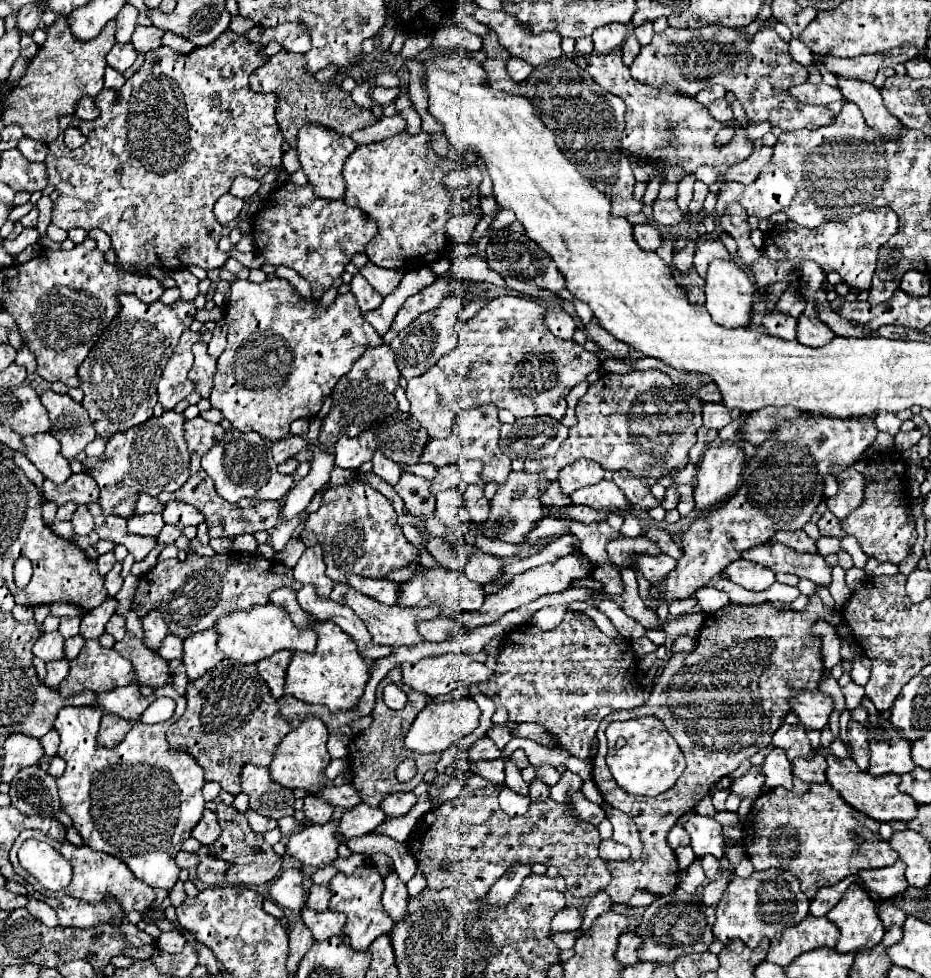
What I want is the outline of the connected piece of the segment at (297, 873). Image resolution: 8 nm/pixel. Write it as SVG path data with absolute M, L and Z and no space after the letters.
M289 868L281 874L279 880L271 884L271 900L277 902L281 908L291 908L291 910L301 910L307 904L307 894L303 888L305 876L301 870Z

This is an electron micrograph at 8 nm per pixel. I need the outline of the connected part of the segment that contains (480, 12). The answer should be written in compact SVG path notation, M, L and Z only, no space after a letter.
M481 7L474 12L474 18L482 24L491 26L492 30L497 30L500 44L511 52L511 56L523 58L533 66L539 66L563 54L561 36L557 32L531 34L515 16L505 12L487 12Z

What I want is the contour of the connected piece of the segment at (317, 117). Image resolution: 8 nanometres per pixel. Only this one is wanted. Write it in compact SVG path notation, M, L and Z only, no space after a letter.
M279 52L269 58L267 64L263 64L259 70L251 74L251 88L253 92L277 92L279 104L277 104L277 122L281 126L281 132L291 148L297 144L297 132L307 122L319 122L339 134L349 136L351 132L365 128L375 122L375 116L371 110L361 108L353 102L349 92L343 92L339 84L335 82L317 82L313 74L305 72L305 56L303 54L291 54L291 52Z

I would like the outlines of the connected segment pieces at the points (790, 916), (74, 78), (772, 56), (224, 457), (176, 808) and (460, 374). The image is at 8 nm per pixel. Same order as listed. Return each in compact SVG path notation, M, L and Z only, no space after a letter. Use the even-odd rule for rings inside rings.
M769 868L755 872L749 878L735 876L715 910L717 920L713 924L713 934L717 940L729 944L733 938L739 938L749 948L757 948L763 938L773 940L785 928L799 924L809 914L809 898L799 890L799 882L791 872Z
M61 18L57 24L47 28L47 42L39 48L37 56L31 58L29 68L25 72L25 76L19 80L19 84L15 86L15 90L3 100L3 122L5 124L17 124L23 128L23 134L29 138L35 138L39 142L53 142L57 138L57 120L61 116L71 116L73 108L77 104L79 98L83 96L97 96L103 90L103 72L107 68L105 56L107 52L113 48L115 44L115 20L109 20L105 24L105 28L101 30L101 34L89 42L79 42L67 22Z
M705 26L697 30L689 28L667 28L661 34L655 34L651 44L641 46L641 52L631 62L631 76L649 86L683 86L683 92L691 96L689 88L693 82L714 82L727 91L735 92L741 100L747 118L765 120L771 126L779 126L783 132L791 130L817 130L829 126L835 120L835 114L827 106L801 104L789 96L789 88L807 82L809 72L797 64L789 54L789 44L783 42L777 32L765 26L765 46L755 36L745 36L739 28L725 26Z
M229 430L225 434L225 440L203 456L201 466L213 478L217 494L231 504L241 498L283 500L285 494L295 486L293 476L283 476L277 472L277 462L273 460L271 448L267 440L261 438L257 432L243 434L239 430Z
M129 684L129 686L117 688L117 690L109 690L109 692L99 694L97 706L85 706L85 708L65 706L65 708L61 708L55 718L55 724L53 724L53 728L59 732L59 738L61 738L57 756L61 756L67 762L65 774L61 778L57 778L59 800L61 800L63 812L67 812L71 816L73 826L79 832L83 844L93 850L101 850L111 856L117 856L119 860L123 860L129 866L129 870L139 880L143 880L151 888L163 888L163 890L171 890L175 886L179 870L181 870L175 862L175 856L181 850L181 844L187 838L191 838L191 832L197 826L197 822L201 820L203 810L205 810L205 798L201 792L203 784L205 784L203 770L189 754L169 752L169 744L165 738L167 728L183 716L185 702L187 702L185 696L179 696L171 684L157 688L149 696L143 696L139 692L137 684ZM159 696L169 696L177 702L173 718L163 724L143 724L141 714ZM105 712L133 722L133 728L125 734L121 744L115 748L105 748L105 746L97 744L99 724L101 724L101 716Z
M499 296L491 300L485 308L481 308L475 314L473 320L457 326L459 342L453 352L443 356L423 376L411 378L407 382L405 394L411 402L411 414L421 422L421 426L427 428L431 438L447 438L461 410L467 410L485 402L493 402L497 408L509 410L515 418L549 416L549 418L561 420L565 416L565 410L567 410L565 396L575 384L587 380L587 376L593 370L599 370L601 360L593 352L587 352L581 344L553 336L543 322L543 312L537 308L539 306L529 296ZM505 306L513 308L509 314L509 324L505 318Z

